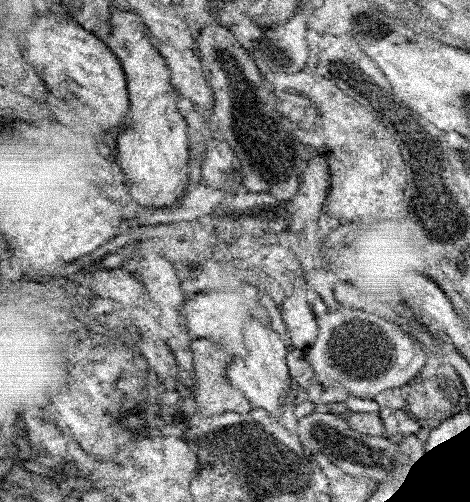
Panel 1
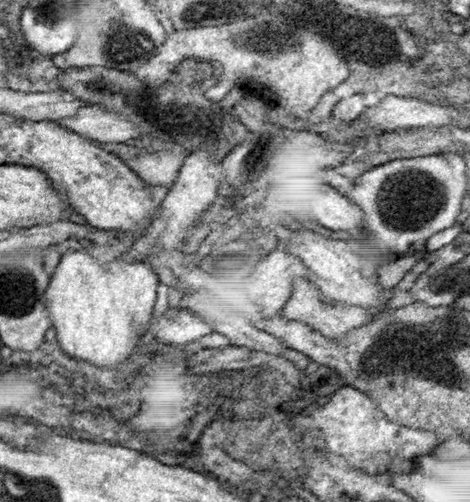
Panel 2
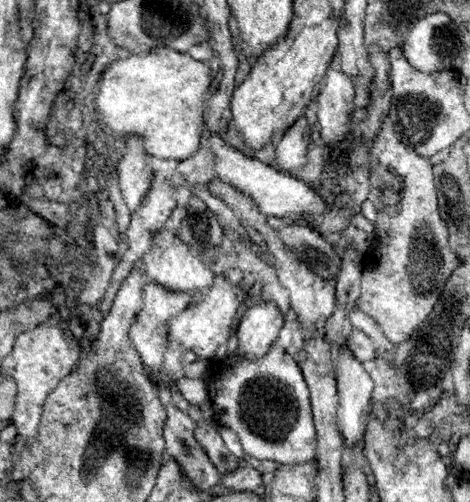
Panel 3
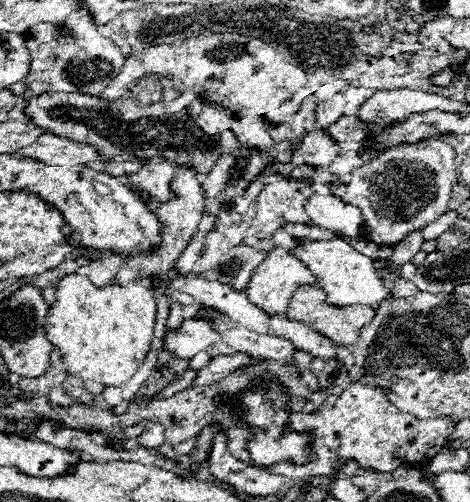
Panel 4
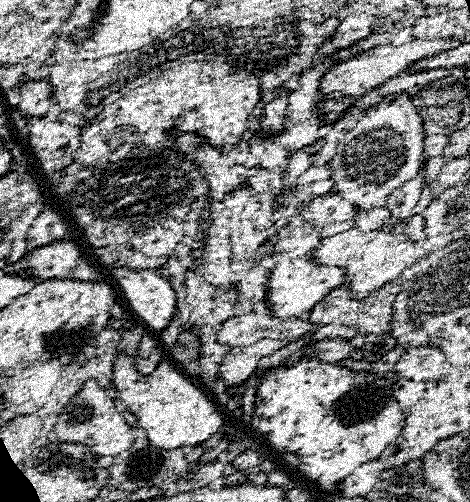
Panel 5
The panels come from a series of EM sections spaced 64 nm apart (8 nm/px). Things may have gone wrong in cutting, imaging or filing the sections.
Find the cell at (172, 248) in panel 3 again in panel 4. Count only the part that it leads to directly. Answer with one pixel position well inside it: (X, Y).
(273, 285)

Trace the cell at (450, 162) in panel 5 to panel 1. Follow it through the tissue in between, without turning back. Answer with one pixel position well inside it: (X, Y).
(369, 424)

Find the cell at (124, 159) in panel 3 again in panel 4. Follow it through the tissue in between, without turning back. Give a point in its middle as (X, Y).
(193, 337)

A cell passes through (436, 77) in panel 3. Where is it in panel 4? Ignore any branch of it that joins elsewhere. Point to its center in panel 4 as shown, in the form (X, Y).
(83, 61)

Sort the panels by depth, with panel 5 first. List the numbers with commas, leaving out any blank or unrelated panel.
5, 1, 4, 2, 3

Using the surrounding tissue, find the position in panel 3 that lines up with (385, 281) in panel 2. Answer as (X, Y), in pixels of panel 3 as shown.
(187, 386)

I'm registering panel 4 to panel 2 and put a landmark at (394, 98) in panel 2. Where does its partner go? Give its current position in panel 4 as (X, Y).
(378, 92)

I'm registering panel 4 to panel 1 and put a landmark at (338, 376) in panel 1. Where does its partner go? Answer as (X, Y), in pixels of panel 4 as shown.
(406, 223)

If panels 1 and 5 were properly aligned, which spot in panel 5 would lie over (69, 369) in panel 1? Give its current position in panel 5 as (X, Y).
(294, 449)

